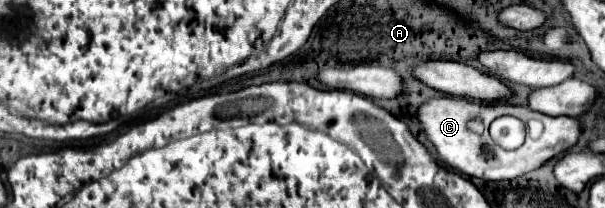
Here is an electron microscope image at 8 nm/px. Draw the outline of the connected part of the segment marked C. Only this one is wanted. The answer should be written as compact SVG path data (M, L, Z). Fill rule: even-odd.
M433 98L429 102L425 102L419 112L419 122L427 134L427 138L435 144L439 158L449 164L451 168L467 174L467 176L475 176L475 178L483 178L483 180L513 180L519 178L539 166L543 166L547 160L559 156L561 152L569 150L571 146L577 144L579 134L581 134L581 124L577 118L571 116L545 116L541 112L533 112L531 108L525 106L513 106L513 104L481 104L481 102L473 102L467 98ZM497 116L515 116L521 122L529 122L531 118L541 120L545 124L545 130L541 134L541 138L533 140L527 138L523 142L523 146L519 146L517 150L503 150L499 148L491 136L489 136L489 124L497 118ZM473 124L485 124L485 130L473 128Z

